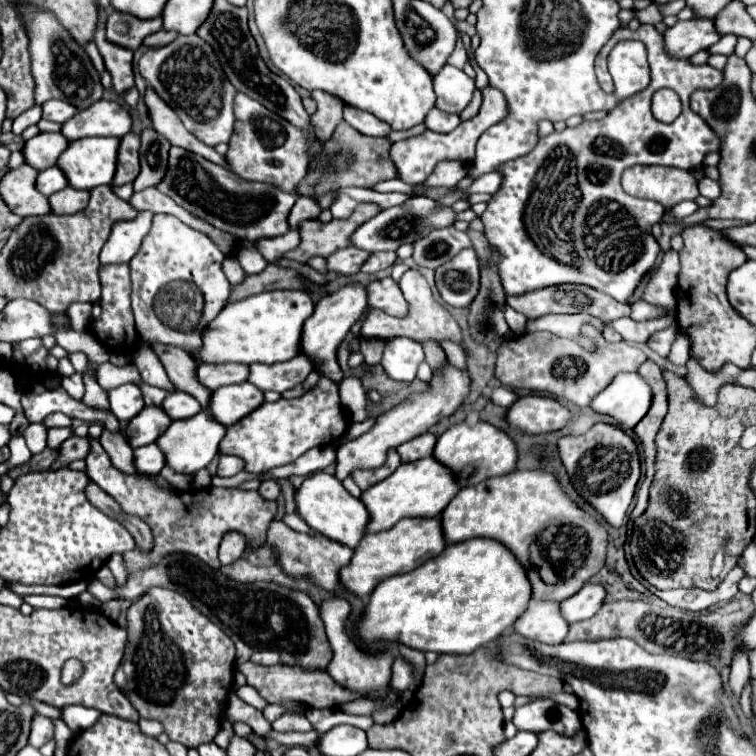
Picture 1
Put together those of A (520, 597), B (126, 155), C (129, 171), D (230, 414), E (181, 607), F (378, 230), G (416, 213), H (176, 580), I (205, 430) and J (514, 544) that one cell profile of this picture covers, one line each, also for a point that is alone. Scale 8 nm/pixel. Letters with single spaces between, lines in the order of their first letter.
A
B C
D
E
F G
H
I
J

